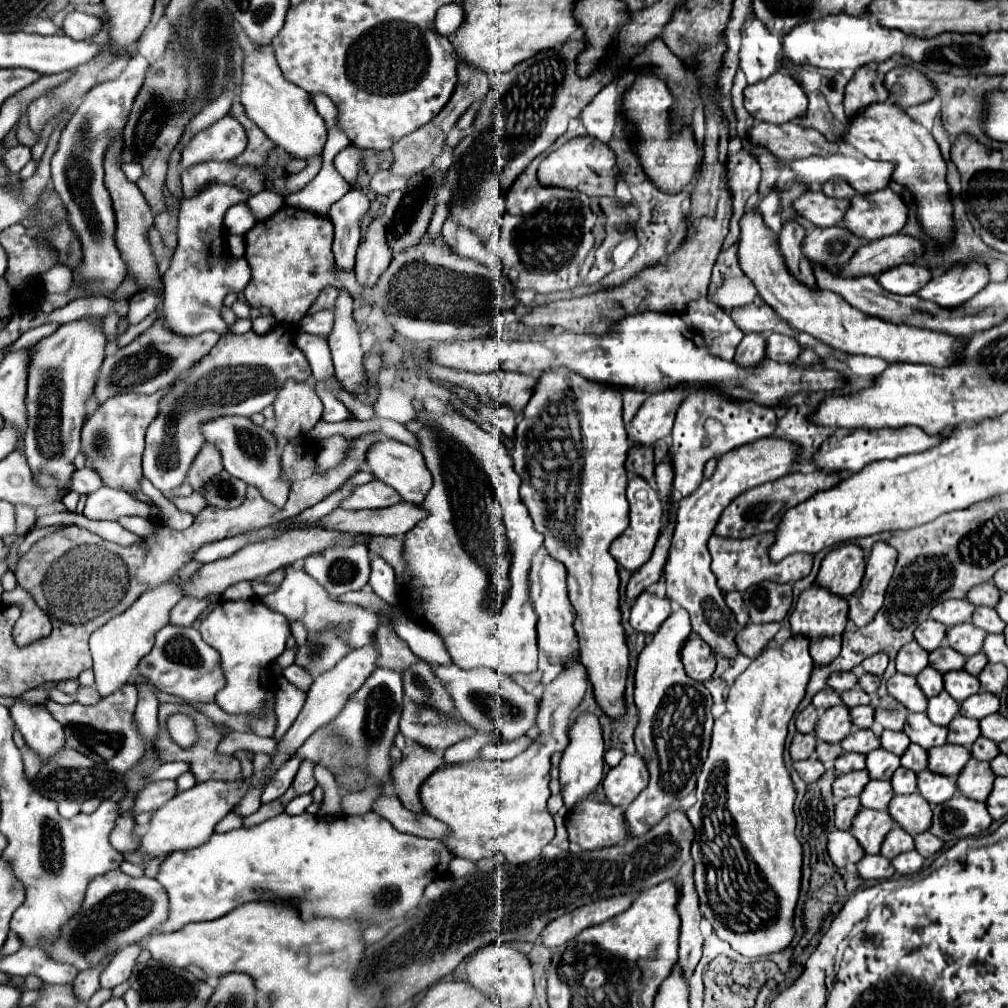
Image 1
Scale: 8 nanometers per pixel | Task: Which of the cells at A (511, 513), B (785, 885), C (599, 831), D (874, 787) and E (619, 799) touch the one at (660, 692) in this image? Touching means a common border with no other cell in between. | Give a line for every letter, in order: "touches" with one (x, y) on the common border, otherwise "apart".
A: apart
B: touches (706, 757)
C: touches (625, 823)
D: apart
E: touches (648, 778)

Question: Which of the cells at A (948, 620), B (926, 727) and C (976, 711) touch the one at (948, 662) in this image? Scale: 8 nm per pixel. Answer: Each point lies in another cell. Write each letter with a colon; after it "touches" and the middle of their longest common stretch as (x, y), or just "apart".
A: apart
B: apart
C: apart

